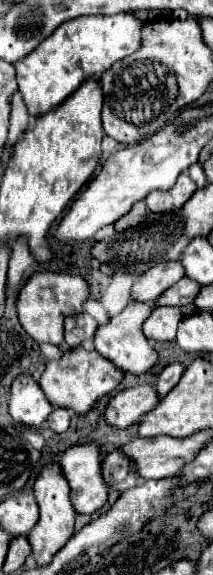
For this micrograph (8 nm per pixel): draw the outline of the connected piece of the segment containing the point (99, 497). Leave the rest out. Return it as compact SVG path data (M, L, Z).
M95 441L69 447L61 457L61 469L71 485L71 503L77 513L91 515L109 499L109 485L103 479L103 451Z

